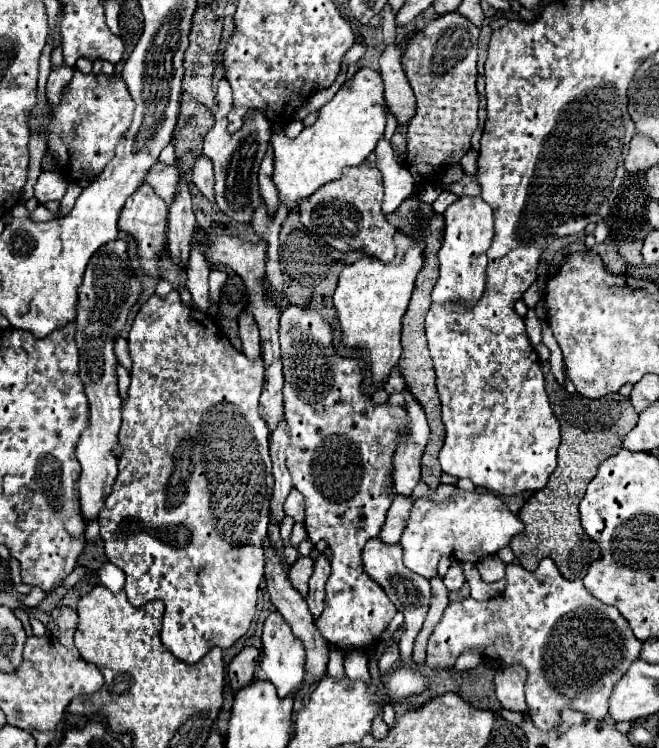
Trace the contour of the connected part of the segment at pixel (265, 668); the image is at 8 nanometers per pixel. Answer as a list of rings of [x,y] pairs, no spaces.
[[[272,612],[264,622],[260,668],[266,674],[266,678],[276,686],[280,698],[284,698],[288,694],[296,694],[304,682],[304,646],[298,638],[294,638],[292,630],[288,628],[288,624],[280,616],[280,612]]]

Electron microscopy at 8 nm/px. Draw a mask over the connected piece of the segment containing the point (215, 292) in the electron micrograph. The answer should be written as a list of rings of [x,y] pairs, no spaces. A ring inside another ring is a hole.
[[[210,272],[210,302],[212,302],[212,306],[220,304],[220,294],[222,294],[226,280],[228,280],[226,272]]]

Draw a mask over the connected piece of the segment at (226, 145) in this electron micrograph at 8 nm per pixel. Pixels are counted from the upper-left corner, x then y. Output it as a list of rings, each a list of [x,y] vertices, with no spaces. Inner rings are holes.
[[[220,80],[216,90],[216,124],[214,128],[204,136],[204,154],[212,158],[214,172],[216,172],[216,204],[218,208],[232,216],[238,222],[250,222],[250,216],[254,208],[260,204],[260,192],[258,192],[258,168],[262,162],[262,156],[266,152],[266,144],[270,140],[270,120],[264,120],[258,112],[248,112],[248,124],[240,128],[240,132],[230,134],[228,132],[228,112],[232,110],[232,90],[228,88],[228,80]]]

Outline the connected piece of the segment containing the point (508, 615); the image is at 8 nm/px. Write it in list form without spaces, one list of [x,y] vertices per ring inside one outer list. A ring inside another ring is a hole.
[[[544,558],[544,560],[540,562],[540,566],[538,566],[534,572],[524,570],[520,564],[508,564],[508,566],[506,566],[506,588],[504,588],[504,592],[502,592],[500,596],[496,596],[496,598],[492,598],[492,600],[478,602],[478,600],[474,600],[474,598],[468,598],[468,600],[464,600],[464,602],[450,602],[450,606],[446,608],[442,620],[436,624],[436,628],[434,628],[434,632],[432,632],[430,640],[428,640],[426,666],[432,668],[432,670],[448,670],[448,672],[450,672],[450,670],[454,668],[454,664],[456,664],[456,660],[458,660],[458,656],[460,656],[462,652],[474,650],[474,652],[478,652],[478,654],[482,654],[482,656],[486,656],[486,658],[496,660],[500,666],[522,666],[522,668],[526,668],[526,672],[528,672],[528,678],[526,678],[526,702],[528,702],[528,710],[530,710],[530,720],[532,720],[532,724],[534,724],[536,728],[548,732],[548,730],[552,730],[552,728],[556,728],[556,724],[560,724],[560,712],[562,712],[564,708],[572,708],[572,710],[584,712],[586,716],[592,716],[592,718],[596,718],[596,720],[602,720],[602,718],[608,714],[608,700],[610,700],[610,696],[612,696],[612,688],[616,686],[616,682],[620,682],[620,676],[624,676],[624,672],[628,672],[630,664],[632,664],[634,660],[640,658],[640,648],[642,648],[642,642],[634,636],[634,632],[632,632],[628,620],[626,620],[614,606],[608,606],[608,604],[596,600],[596,598],[584,588],[582,580],[576,580],[576,582],[566,580],[566,578],[560,574],[560,570],[558,570],[558,566],[554,564],[554,560],[552,560],[552,558]],[[570,652],[572,652],[572,654],[576,652],[574,660],[572,660],[572,658],[566,658]]]

